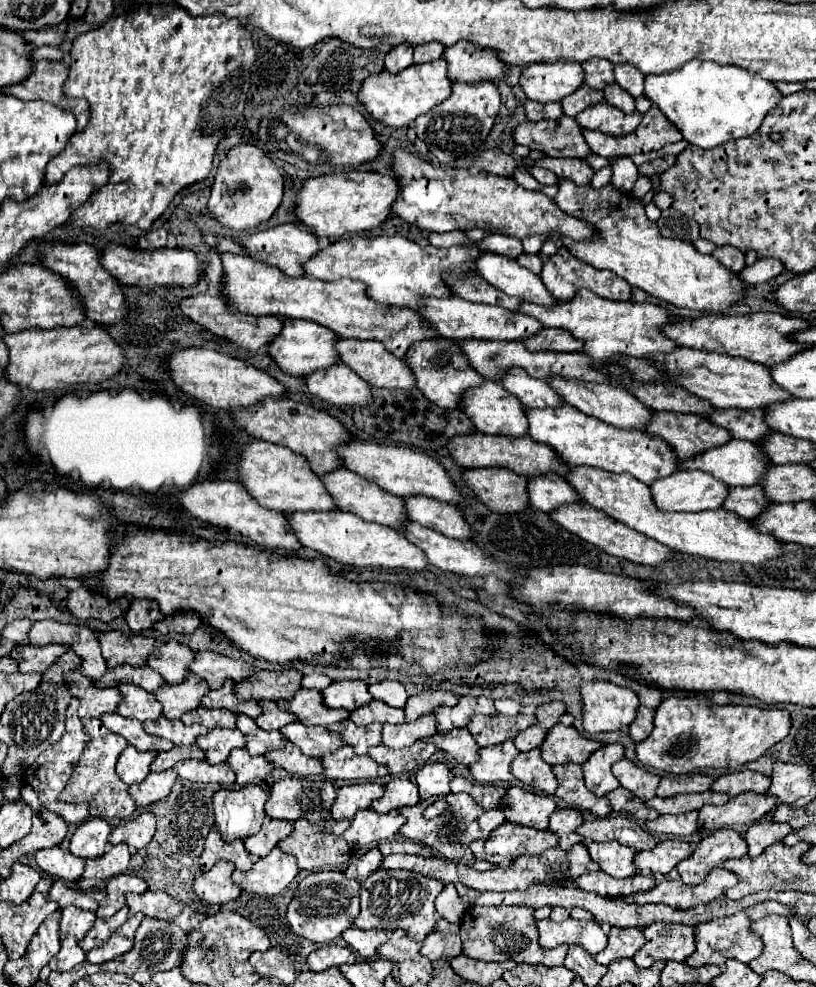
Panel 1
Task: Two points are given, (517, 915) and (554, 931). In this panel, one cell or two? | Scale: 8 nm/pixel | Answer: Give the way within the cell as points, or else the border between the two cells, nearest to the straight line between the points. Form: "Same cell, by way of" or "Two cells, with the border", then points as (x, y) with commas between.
Two cells, with the border (537, 921), (536, 926), (539, 932), (539, 943), (540, 946), (542, 946), (542, 948), (552, 949), (557, 948), (561, 945), (568, 945), (569, 947)

